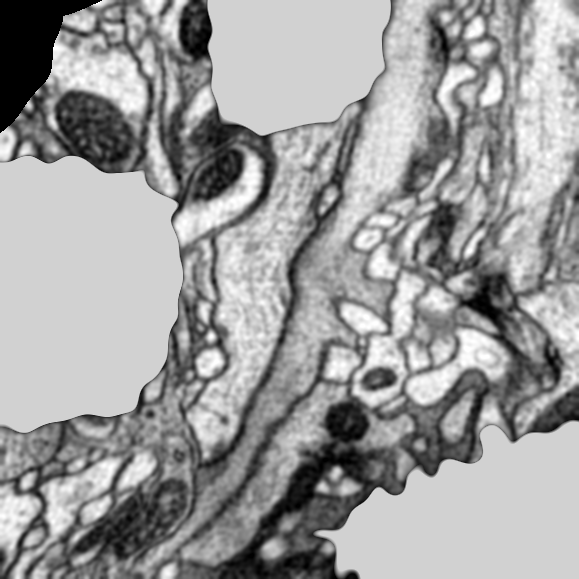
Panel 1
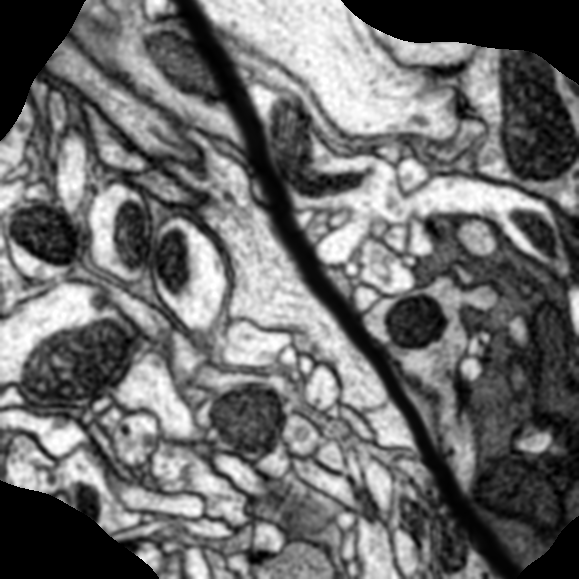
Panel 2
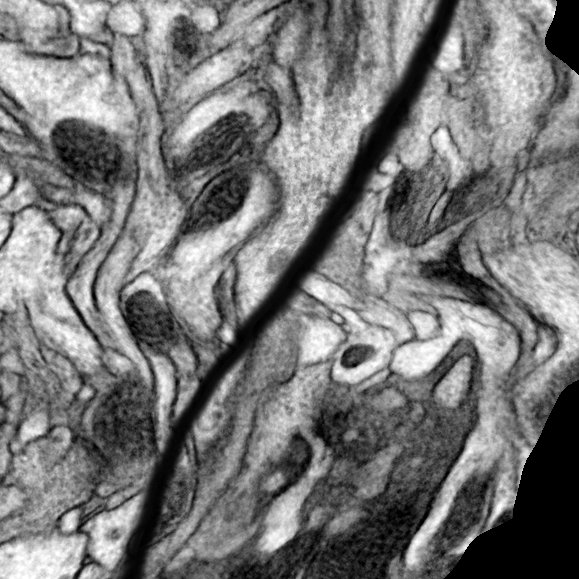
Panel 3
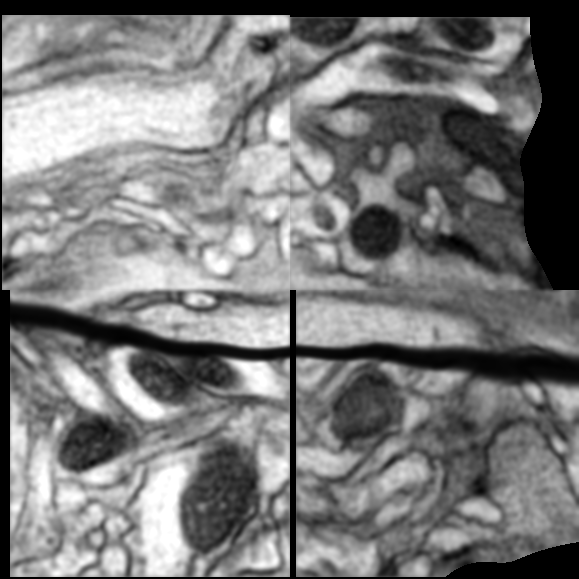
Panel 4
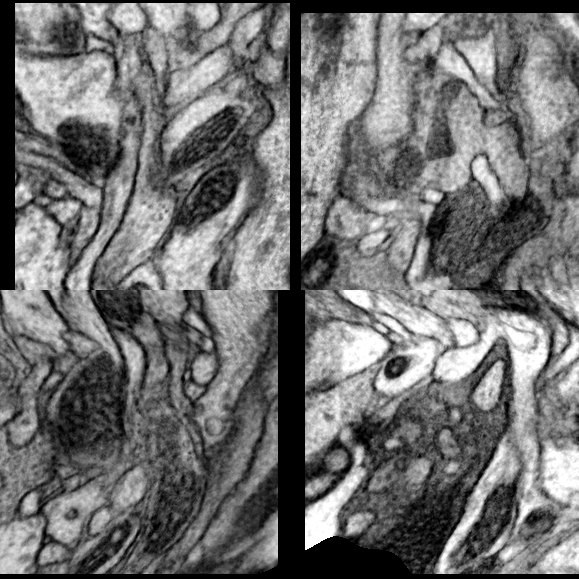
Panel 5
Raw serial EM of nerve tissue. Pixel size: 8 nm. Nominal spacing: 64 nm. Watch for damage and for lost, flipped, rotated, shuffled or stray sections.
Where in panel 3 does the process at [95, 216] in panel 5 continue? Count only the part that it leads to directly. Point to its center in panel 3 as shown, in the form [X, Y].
[86, 236]

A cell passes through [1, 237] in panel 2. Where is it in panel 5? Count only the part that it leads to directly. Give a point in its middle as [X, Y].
[126, 15]

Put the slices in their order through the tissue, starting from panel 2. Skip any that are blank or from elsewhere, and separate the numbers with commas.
2, 4, 1, 3, 5

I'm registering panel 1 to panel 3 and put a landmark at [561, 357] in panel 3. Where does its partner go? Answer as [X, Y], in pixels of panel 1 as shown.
[566, 391]

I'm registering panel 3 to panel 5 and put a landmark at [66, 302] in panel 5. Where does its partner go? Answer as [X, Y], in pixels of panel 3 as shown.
[95, 317]

